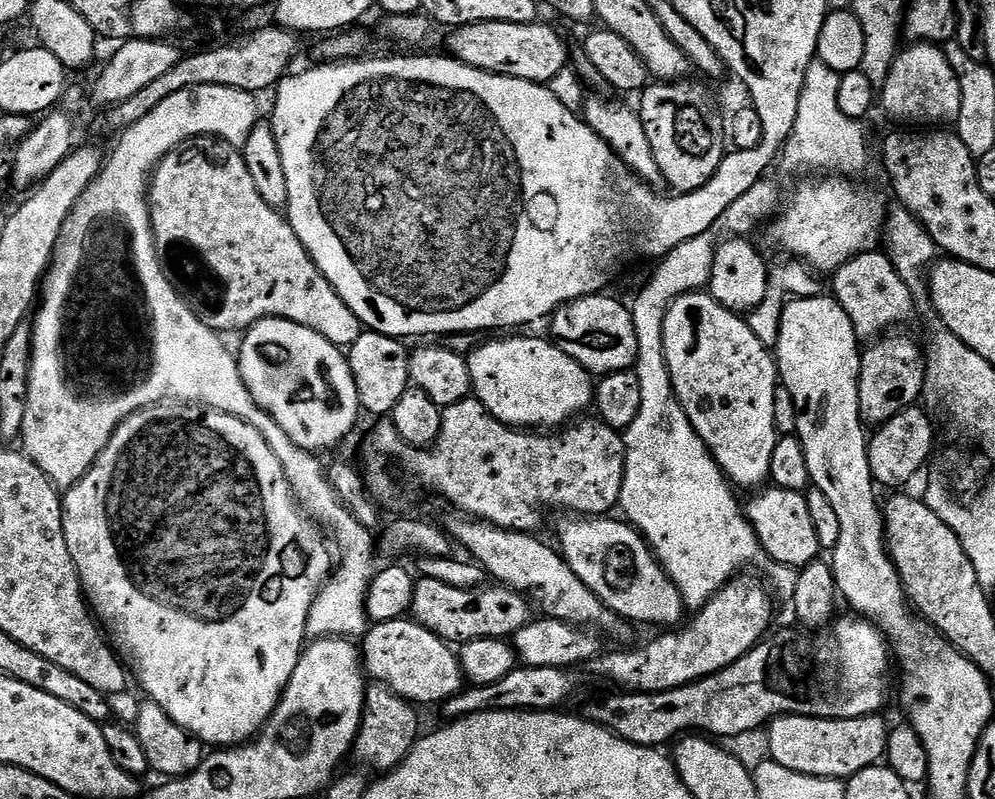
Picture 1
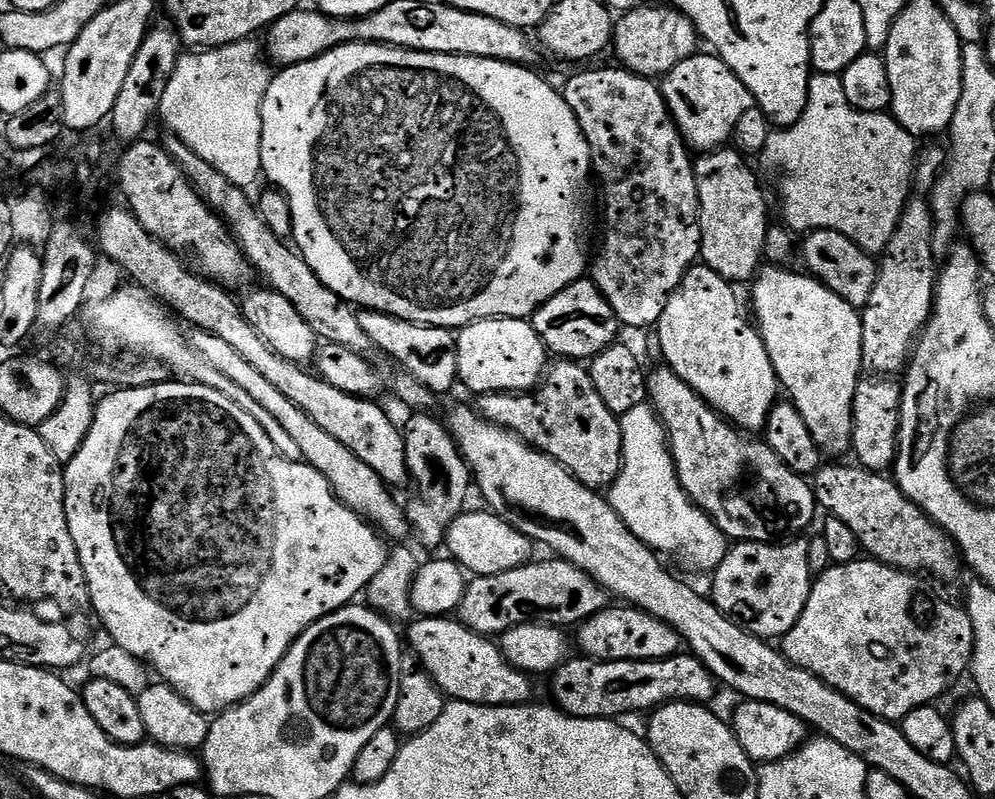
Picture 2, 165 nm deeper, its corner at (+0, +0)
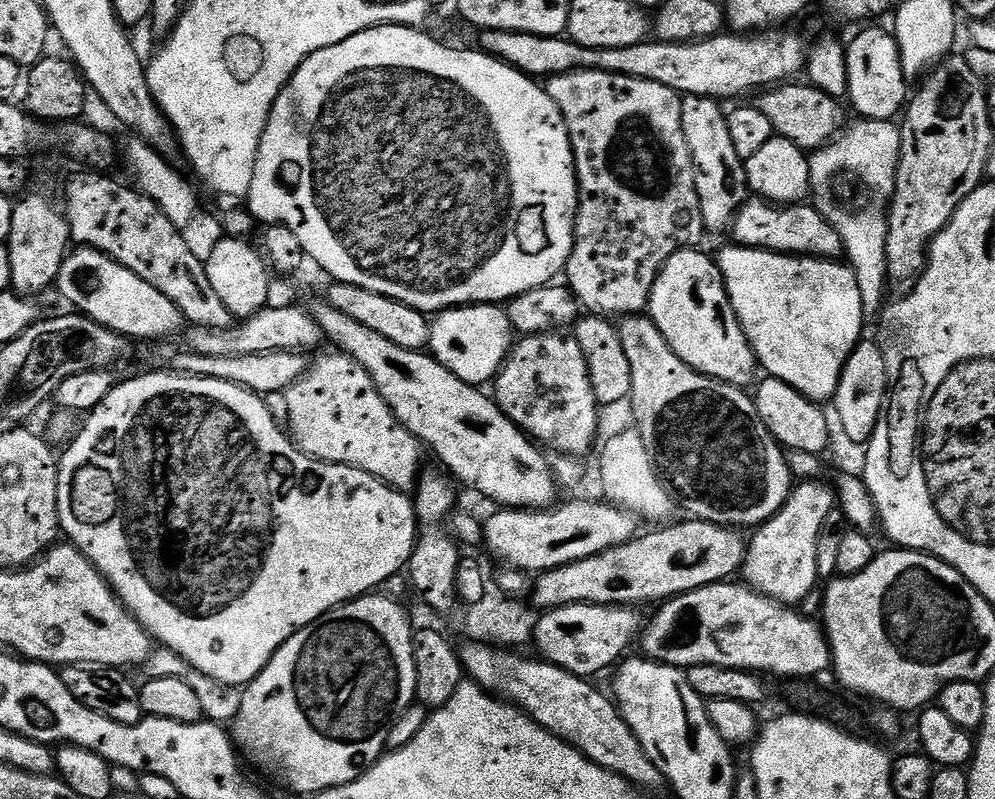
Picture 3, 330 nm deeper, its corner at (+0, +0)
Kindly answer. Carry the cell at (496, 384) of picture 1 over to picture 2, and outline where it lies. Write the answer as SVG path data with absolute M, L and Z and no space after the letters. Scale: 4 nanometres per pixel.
M527 319L476 320L459 329L456 345L460 371L458 380L472 394L529 391L540 383L550 360L548 349Z

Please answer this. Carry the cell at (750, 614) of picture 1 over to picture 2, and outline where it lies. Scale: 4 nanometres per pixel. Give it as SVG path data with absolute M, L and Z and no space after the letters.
M796 538L791 542L773 542L770 544L753 544L736 542L729 547L723 562L711 573L712 592L710 599L718 610L722 610L729 620L733 620L742 630L751 636L759 636L769 642L782 638L798 622L806 606L808 596L812 593L814 575L807 565L807 543Z

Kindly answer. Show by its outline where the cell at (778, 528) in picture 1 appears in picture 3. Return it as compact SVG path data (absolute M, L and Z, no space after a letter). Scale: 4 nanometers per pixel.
M647 315L621 319L618 327L622 350L626 350L626 358L630 358L630 405L636 419L635 427L652 453L657 473L674 493L675 499L684 503L689 517L711 524L737 530L752 530L765 524L792 495L794 477L787 466L785 449L756 412L755 399L745 389L724 384L686 366Z

